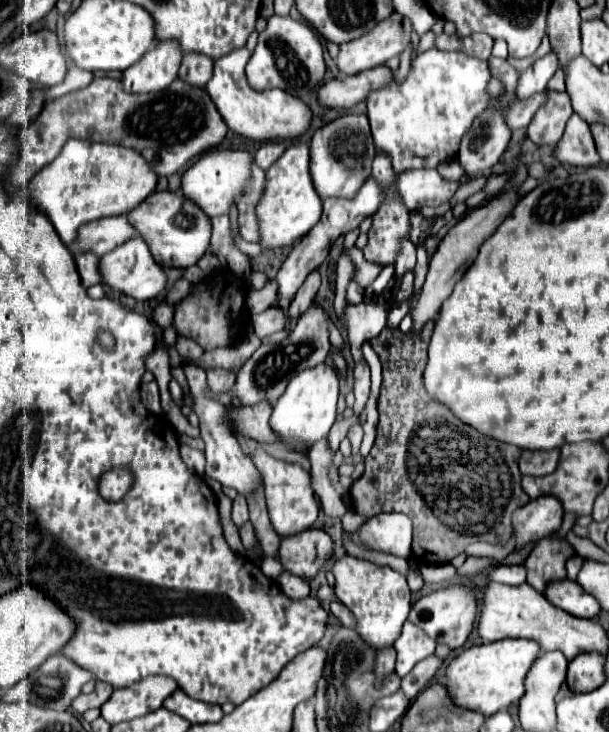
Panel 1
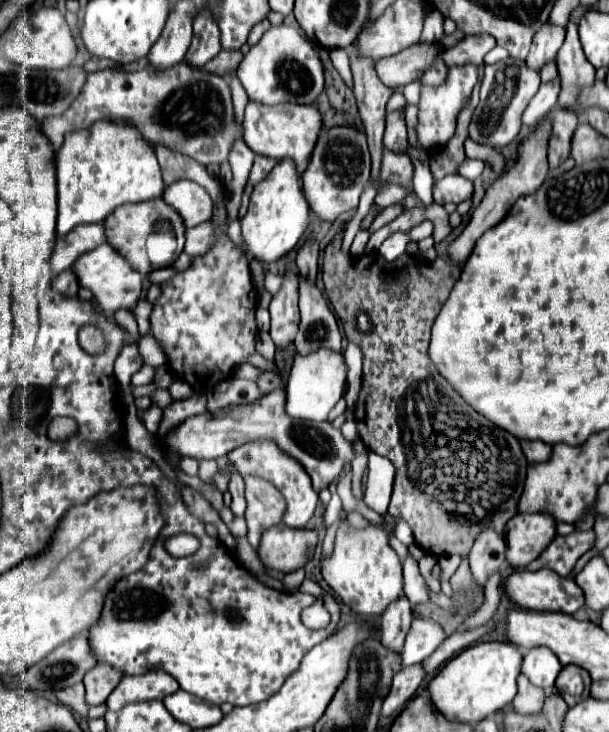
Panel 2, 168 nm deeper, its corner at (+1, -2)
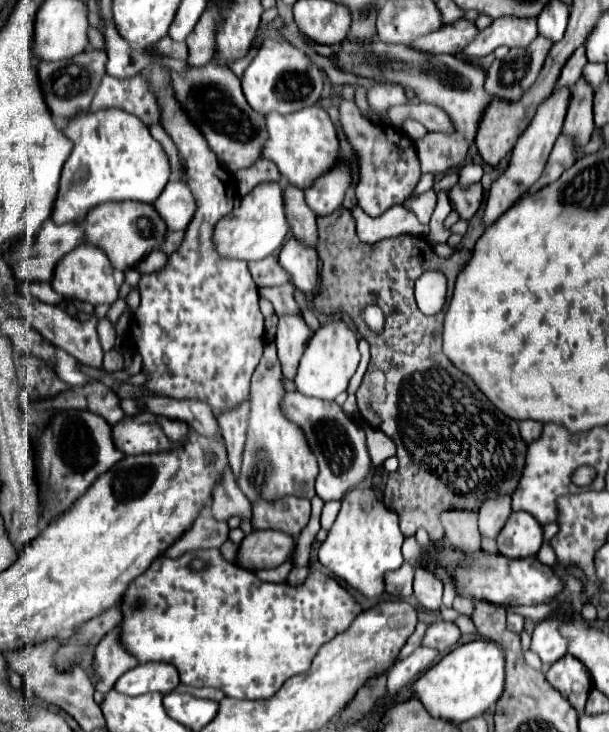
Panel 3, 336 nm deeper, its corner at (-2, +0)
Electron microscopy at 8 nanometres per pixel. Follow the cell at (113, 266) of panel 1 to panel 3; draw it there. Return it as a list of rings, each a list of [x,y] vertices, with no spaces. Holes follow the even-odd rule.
[[[80,245],[72,253],[64,255],[56,265],[52,287],[64,297],[78,297],[92,305],[114,305],[120,297],[120,287],[124,283],[124,271],[116,269],[108,255],[96,245]]]

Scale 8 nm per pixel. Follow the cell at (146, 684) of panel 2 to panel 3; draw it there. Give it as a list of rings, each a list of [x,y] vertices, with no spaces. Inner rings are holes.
[[[142,663],[126,671],[114,685],[118,693],[136,697],[150,691],[170,693],[180,685],[178,671],[170,663]]]

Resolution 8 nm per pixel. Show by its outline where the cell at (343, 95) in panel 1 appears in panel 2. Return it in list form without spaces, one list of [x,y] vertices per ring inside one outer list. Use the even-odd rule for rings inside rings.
[[[439,41],[411,45],[393,57],[379,59],[375,65],[377,75],[387,87],[405,87],[429,69],[433,61],[443,53],[443,49],[445,47]]]

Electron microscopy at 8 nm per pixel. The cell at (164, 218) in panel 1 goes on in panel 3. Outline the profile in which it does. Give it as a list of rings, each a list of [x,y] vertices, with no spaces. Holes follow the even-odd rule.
[[[120,201],[120,203],[104,203],[94,207],[88,213],[84,231],[88,243],[102,247],[110,257],[110,261],[114,263],[114,267],[126,271],[126,269],[134,269],[142,259],[146,259],[152,251],[156,251],[162,245],[168,227],[154,209],[154,205],[138,203],[138,201]]]

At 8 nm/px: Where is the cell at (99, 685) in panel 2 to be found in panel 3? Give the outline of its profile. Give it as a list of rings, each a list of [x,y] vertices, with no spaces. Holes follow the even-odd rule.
[[[110,631],[96,647],[94,653],[94,687],[100,693],[106,693],[114,687],[118,677],[122,677],[128,669],[134,669],[138,661],[120,647],[118,631]]]

